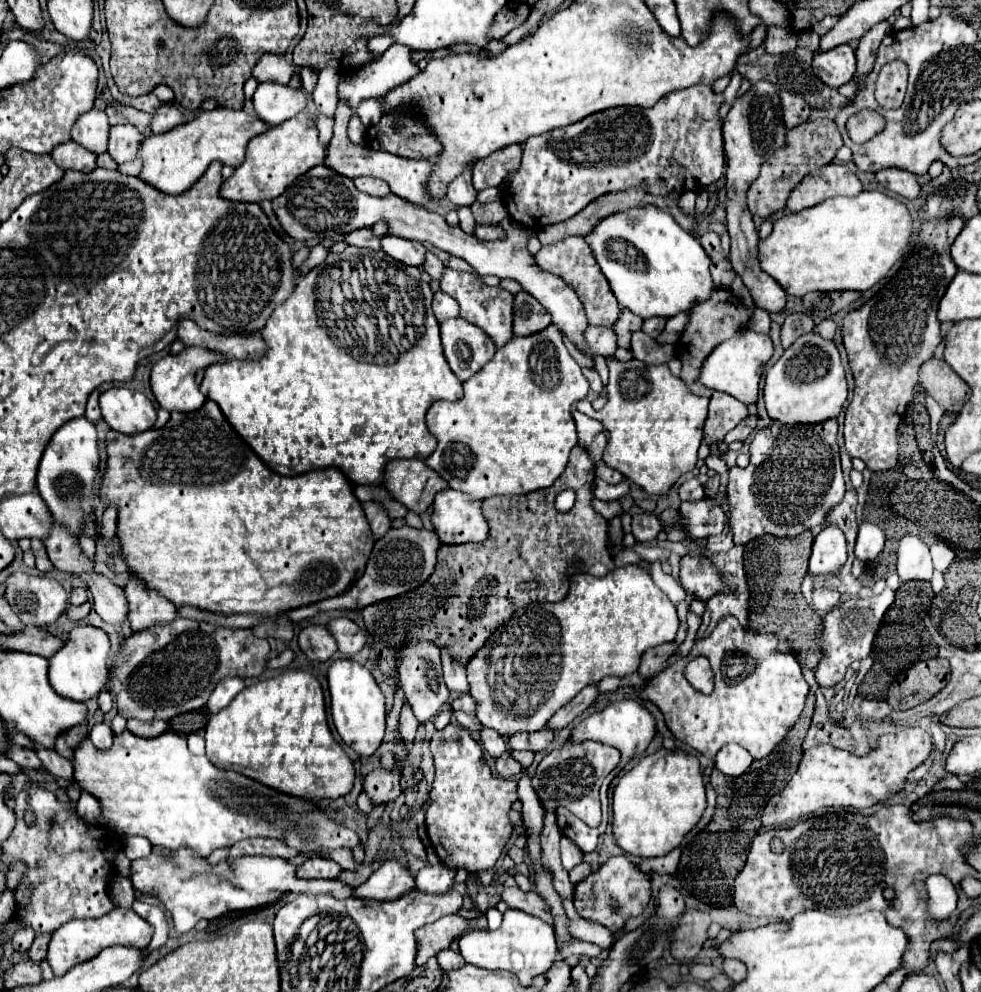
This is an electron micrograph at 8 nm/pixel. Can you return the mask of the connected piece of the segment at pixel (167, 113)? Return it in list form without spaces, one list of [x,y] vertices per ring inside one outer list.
[[[163,105],[155,115],[153,115],[153,121],[151,121],[151,129],[153,133],[165,133],[177,125],[185,123],[185,115],[183,111],[177,107],[177,105]]]

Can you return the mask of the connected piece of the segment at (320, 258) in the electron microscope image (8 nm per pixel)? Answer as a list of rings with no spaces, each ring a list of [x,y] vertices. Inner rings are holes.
[[[315,245],[315,247],[311,249],[309,259],[301,265],[301,275],[307,275],[307,271],[311,271],[311,269],[313,269],[313,267],[317,267],[317,265],[321,265],[329,253],[331,253],[331,251],[329,251],[329,247]]]

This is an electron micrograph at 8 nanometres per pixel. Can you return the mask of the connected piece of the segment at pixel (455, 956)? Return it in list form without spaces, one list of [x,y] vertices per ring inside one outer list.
[[[445,949],[445,951],[439,951],[437,953],[437,961],[439,961],[439,967],[443,971],[449,971],[449,969],[459,969],[465,965],[465,959],[461,957],[461,953],[455,953],[451,949]]]

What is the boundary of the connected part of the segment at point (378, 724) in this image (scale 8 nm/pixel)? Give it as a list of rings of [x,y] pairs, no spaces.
[[[339,659],[329,667],[327,673],[331,693],[331,717],[341,739],[351,745],[359,755],[373,755],[385,731],[385,697],[377,687],[371,671],[351,659]]]

